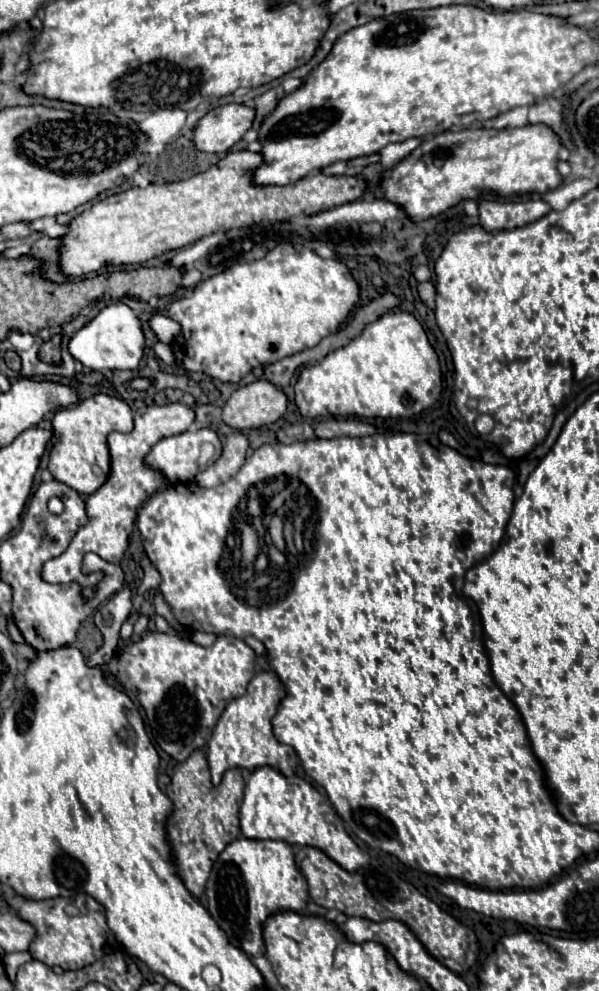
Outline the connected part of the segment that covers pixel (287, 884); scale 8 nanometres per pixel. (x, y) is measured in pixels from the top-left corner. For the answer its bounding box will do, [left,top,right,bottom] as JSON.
[206,838,308,956]

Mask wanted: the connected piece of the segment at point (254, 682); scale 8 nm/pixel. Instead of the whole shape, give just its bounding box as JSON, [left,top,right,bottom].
[208,670,294,784]

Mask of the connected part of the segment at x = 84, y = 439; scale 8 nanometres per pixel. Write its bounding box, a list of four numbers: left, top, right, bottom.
[48,394,132,496]

